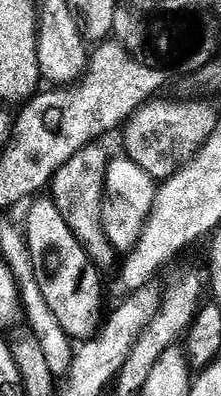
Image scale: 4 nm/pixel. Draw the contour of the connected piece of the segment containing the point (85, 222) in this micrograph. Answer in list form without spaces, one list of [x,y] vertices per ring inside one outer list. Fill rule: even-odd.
[[[94,143],[80,149],[72,159],[63,163],[51,182],[51,200],[62,213],[67,227],[85,249],[91,265],[98,271],[116,270],[119,254],[107,239],[103,227],[103,203],[105,202],[105,172],[109,169],[111,154],[105,143]]]

